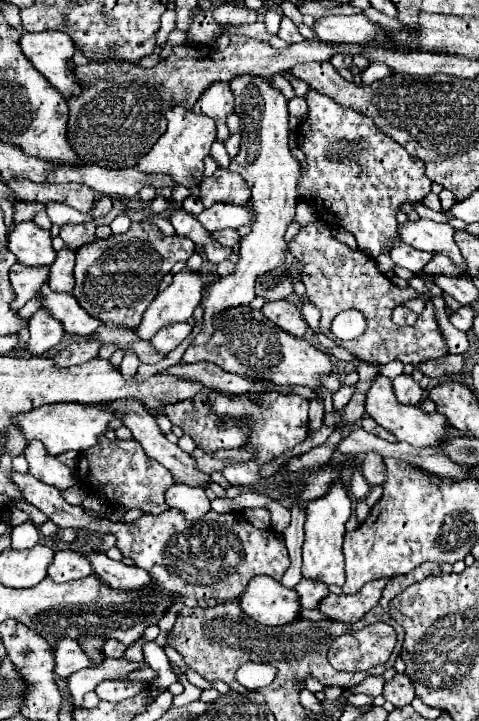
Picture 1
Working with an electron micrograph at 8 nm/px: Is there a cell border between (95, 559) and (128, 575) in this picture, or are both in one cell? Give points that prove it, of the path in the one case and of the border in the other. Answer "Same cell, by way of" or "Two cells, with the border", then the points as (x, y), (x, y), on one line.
Same cell, by way of (112, 569)

